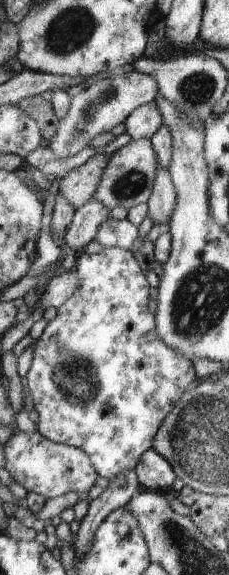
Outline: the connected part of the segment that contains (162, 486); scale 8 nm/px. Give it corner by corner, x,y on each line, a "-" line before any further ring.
152,449
140,457
134,472
142,490
165,494
171,492
171,486
177,478
171,464

